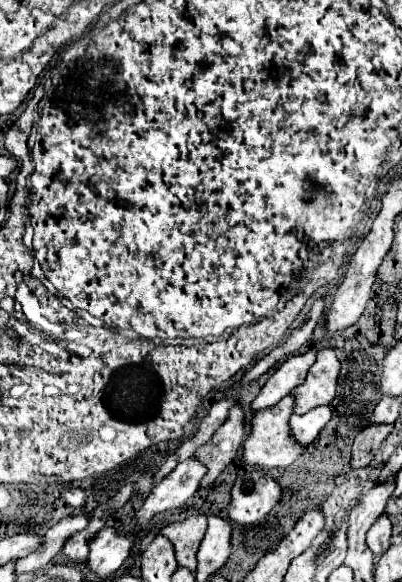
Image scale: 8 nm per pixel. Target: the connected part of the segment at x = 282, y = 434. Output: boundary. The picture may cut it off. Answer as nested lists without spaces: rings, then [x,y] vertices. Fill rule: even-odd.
[[[288,394],[276,406],[256,412],[256,416],[252,418],[252,432],[244,440],[244,450],[242,450],[244,464],[250,464],[250,466],[256,466],[262,470],[274,470],[274,468],[290,466],[296,458],[300,458],[304,454],[306,446],[298,444],[298,440],[294,440],[294,436],[290,432],[290,416],[294,412],[294,404],[296,404],[296,396]]]

